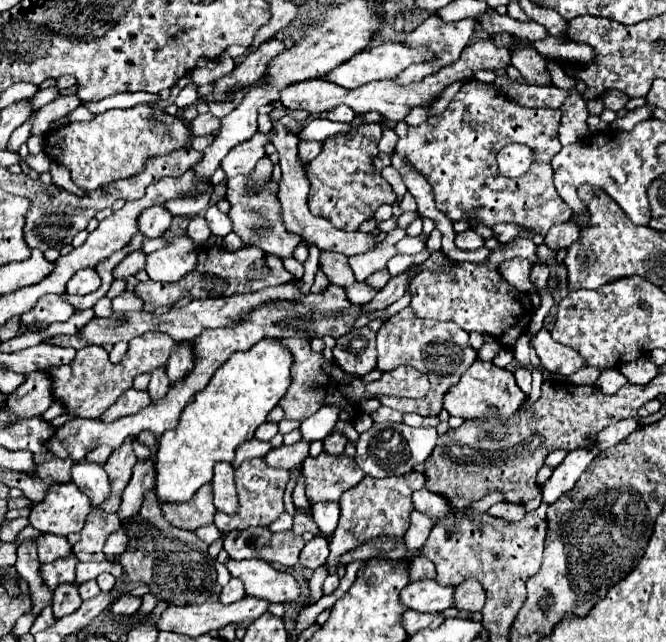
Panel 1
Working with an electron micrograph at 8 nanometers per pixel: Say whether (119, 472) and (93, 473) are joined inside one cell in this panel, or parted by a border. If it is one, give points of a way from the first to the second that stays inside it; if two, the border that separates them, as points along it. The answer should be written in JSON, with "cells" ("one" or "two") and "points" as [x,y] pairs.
{"cells":"two","points":[[100,507],[111,496],[110,479],[108,473],[104,470],[103,465]]}

